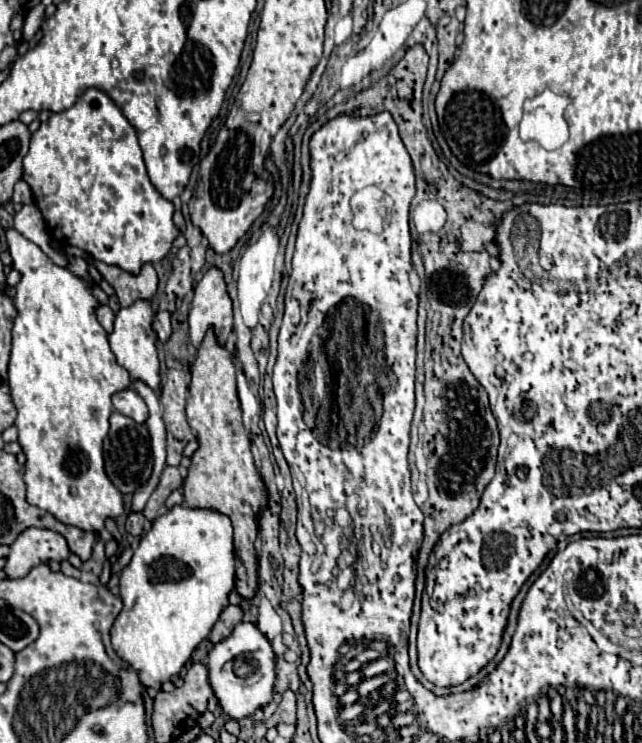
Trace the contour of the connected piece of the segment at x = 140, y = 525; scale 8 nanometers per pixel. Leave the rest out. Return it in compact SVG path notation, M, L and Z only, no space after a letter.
M128 513L126 531L132 535L140 535L144 531L144 515L142 513Z

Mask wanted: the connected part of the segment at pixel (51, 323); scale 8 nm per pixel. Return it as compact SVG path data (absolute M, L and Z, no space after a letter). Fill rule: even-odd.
M8 229L6 237L8 251L14 259L12 267L22 273L14 297L18 317L14 319L12 329L8 377L12 401L18 409L14 423L18 427L18 443L26 455L26 501L52 513L66 525L100 533L108 517L118 519L124 513L124 497L108 479L104 469L102 441L108 435L108 417L112 413L110 397L130 385L130 375L114 361L114 353L108 345L108 333L94 315L98 301L92 297L88 285L68 269L54 265L38 245L28 241L16 229ZM72 467L78 467L78 473L72 473Z

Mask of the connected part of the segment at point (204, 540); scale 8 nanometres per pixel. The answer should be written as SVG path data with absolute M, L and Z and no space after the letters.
M174 505L152 523L150 531L140 539L132 561L120 573L120 599L124 607L110 629L112 649L130 663L146 687L160 689L164 681L184 667L196 645L208 637L220 613L228 607L228 593L234 586L235 552L230 519L212 509Z

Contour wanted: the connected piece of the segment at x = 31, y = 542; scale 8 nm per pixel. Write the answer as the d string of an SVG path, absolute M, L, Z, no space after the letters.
M28 527L10 545L10 555L6 559L6 577L24 577L34 565L46 563L48 559L64 561L70 551L66 539L50 529Z

